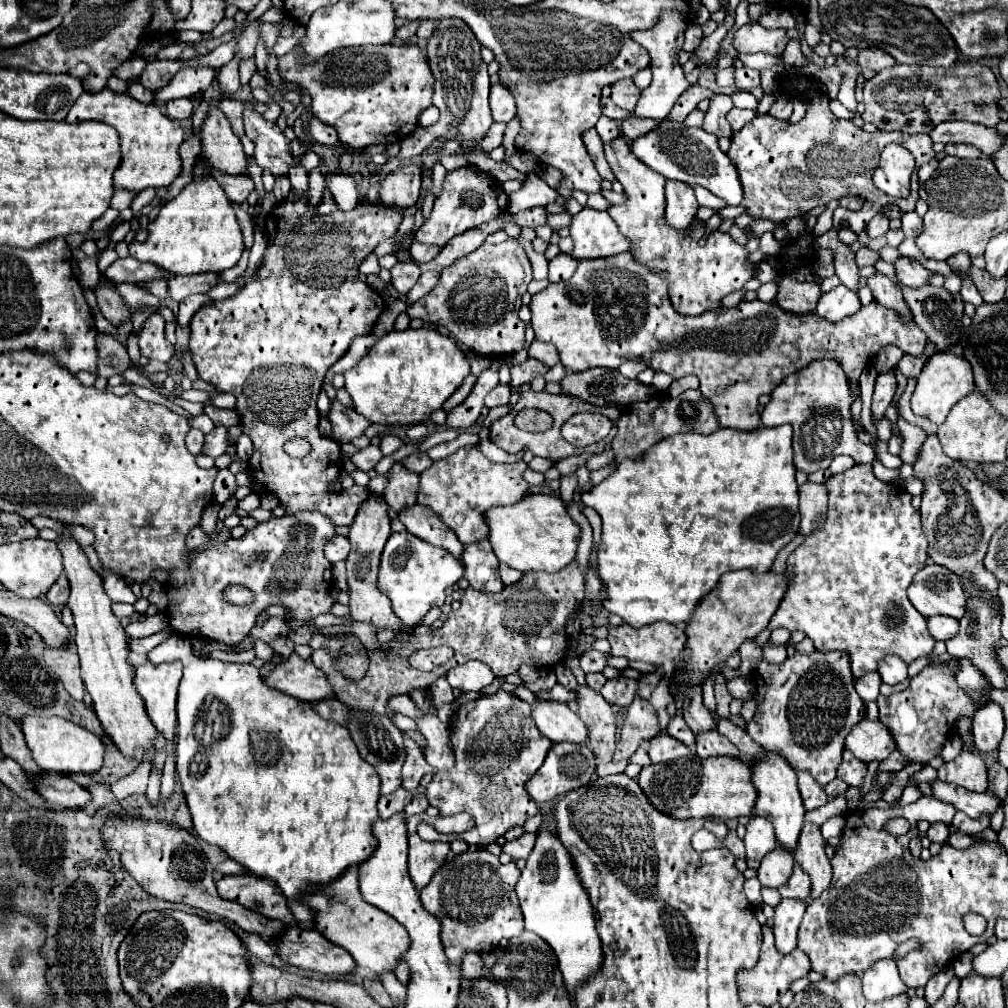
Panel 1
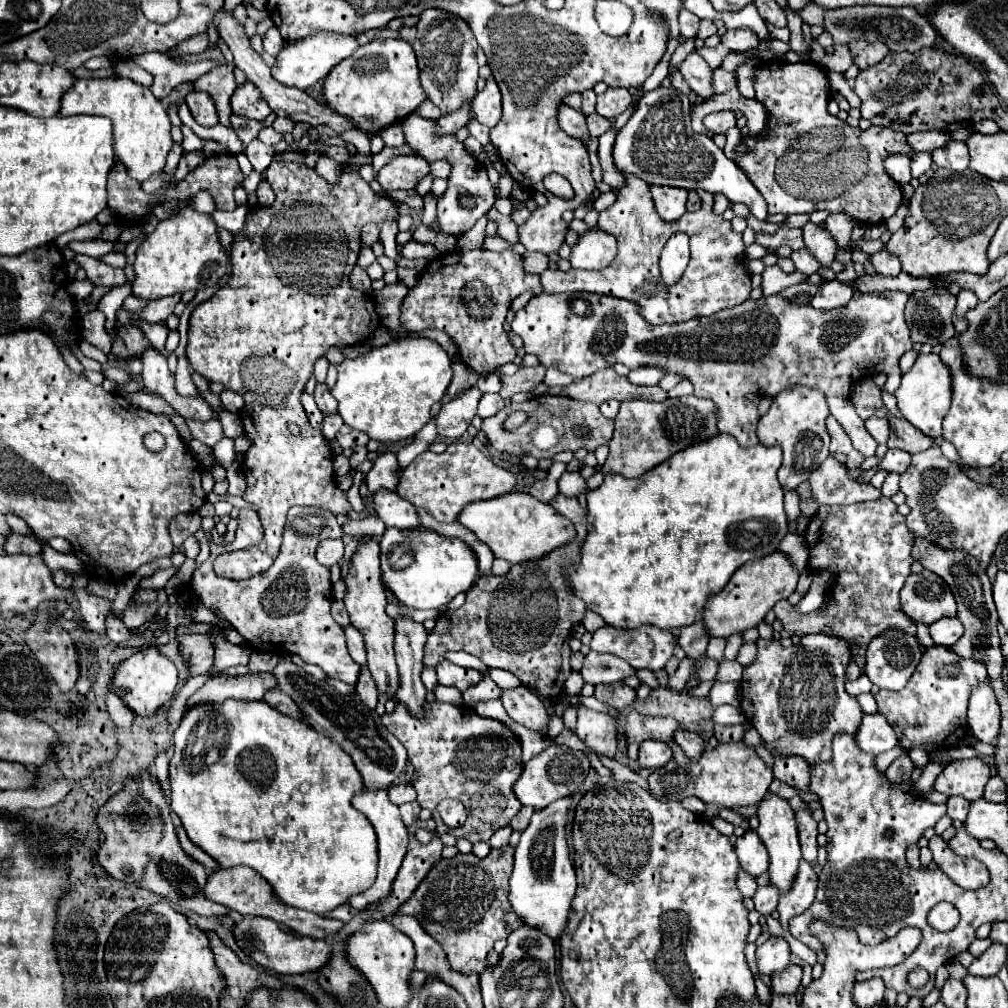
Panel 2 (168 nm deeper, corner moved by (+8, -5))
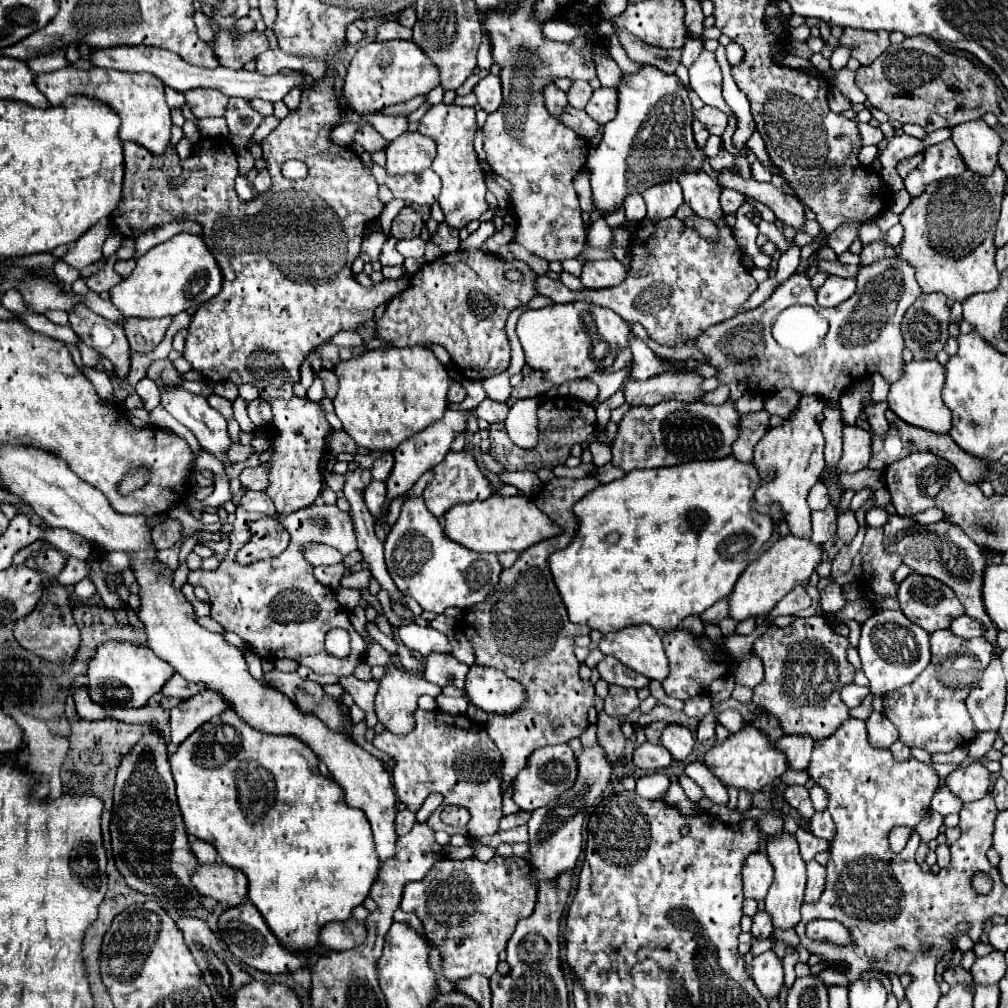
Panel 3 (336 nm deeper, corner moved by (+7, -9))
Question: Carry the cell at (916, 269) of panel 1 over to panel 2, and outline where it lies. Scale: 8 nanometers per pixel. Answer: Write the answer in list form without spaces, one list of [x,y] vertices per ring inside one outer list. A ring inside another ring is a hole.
[[[885,248],[877,254],[871,256],[871,264],[875,266],[875,270],[883,276],[897,276],[901,272],[901,262],[897,256],[889,254]]]

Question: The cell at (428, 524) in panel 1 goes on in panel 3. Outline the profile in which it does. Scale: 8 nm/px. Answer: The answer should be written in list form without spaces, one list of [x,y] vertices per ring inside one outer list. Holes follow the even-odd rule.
[[[372,480],[364,492],[364,502],[366,502],[370,514],[374,518],[382,520],[388,514],[388,510],[386,510],[386,484]]]

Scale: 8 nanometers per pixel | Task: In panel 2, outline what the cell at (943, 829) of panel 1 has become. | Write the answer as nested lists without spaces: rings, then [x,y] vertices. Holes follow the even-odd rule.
[[[933,836],[929,840],[929,848],[933,852],[935,864],[961,888],[977,890],[989,884],[989,870],[985,864],[975,858],[961,858],[953,850],[949,850],[947,842],[941,836]]]

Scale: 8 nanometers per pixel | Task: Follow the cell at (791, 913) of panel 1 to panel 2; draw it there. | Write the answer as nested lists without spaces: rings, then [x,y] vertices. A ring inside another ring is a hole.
[[[769,938],[765,944],[761,944],[755,952],[757,958],[757,970],[765,976],[777,974],[785,970],[791,962],[791,950],[789,944],[783,938]]]

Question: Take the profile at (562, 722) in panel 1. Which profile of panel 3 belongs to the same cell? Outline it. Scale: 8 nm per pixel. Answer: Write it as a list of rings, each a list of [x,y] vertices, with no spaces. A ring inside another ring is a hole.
[[[472,666],[466,678],[466,694],[472,704],[488,714],[510,716],[526,702],[526,692],[516,680],[510,680],[500,670]]]

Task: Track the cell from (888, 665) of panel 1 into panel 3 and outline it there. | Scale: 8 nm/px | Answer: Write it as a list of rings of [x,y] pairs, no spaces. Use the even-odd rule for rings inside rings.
[[[878,610],[862,624],[862,636],[858,644],[858,654],[862,660],[862,670],[870,680],[870,690],[874,696],[884,696],[906,684],[912,684],[916,676],[930,662],[930,634],[910,622],[902,612]]]

